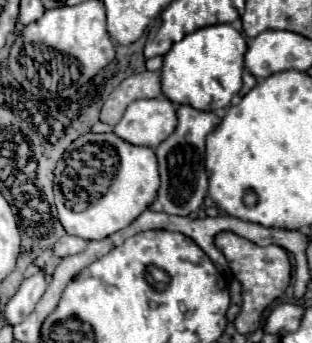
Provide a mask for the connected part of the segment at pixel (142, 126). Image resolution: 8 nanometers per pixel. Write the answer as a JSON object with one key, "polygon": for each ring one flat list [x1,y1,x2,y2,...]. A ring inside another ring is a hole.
{"polygon":[[164,96,132,102,122,120,114,126,114,134,134,146,156,148,176,128,176,110]]}

